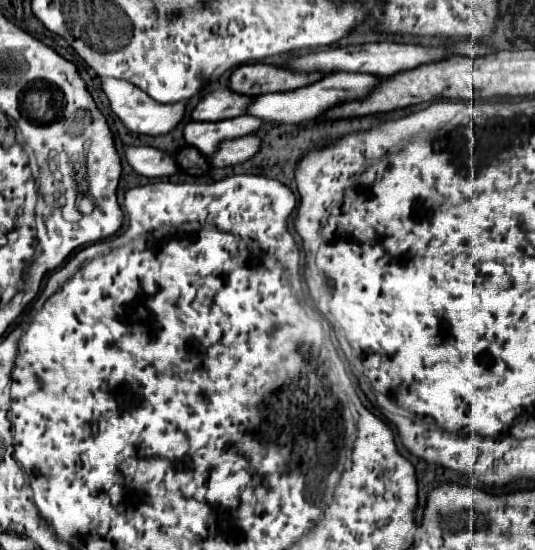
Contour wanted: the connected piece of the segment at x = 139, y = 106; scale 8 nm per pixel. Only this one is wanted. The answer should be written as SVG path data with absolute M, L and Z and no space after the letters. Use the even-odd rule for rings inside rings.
M102 79L100 83L104 95L108 97L110 101L110 109L112 113L124 123L124 127L128 131L134 131L134 133L144 133L144 135L164 135L168 133L170 129L174 129L182 117L184 117L184 103L172 103L172 105L162 105L154 99L150 99L146 93L142 93L138 87L130 85L128 81L122 81L122 79Z

